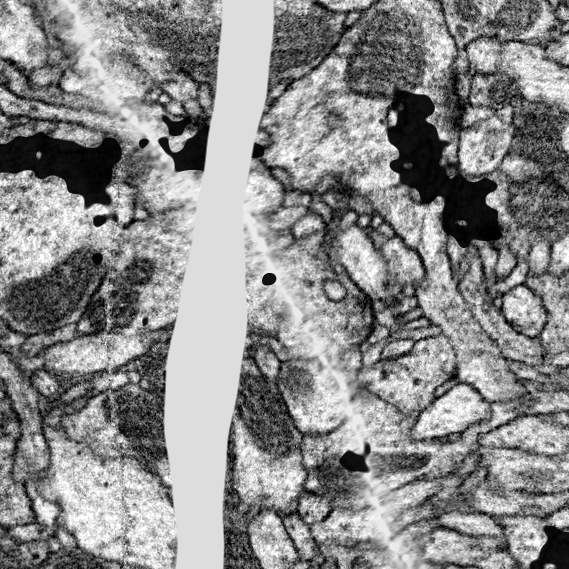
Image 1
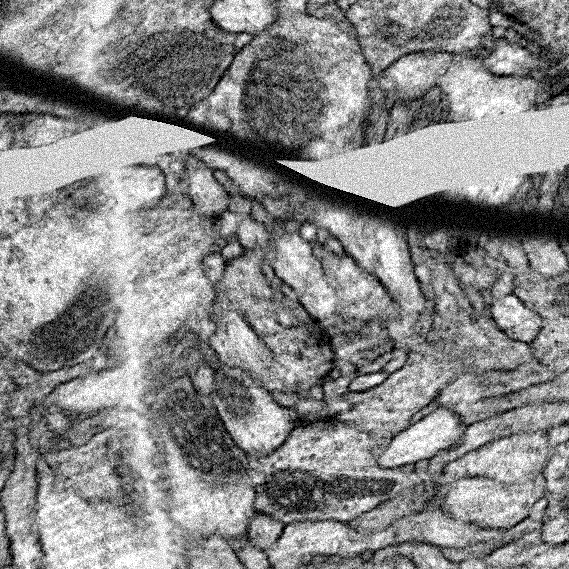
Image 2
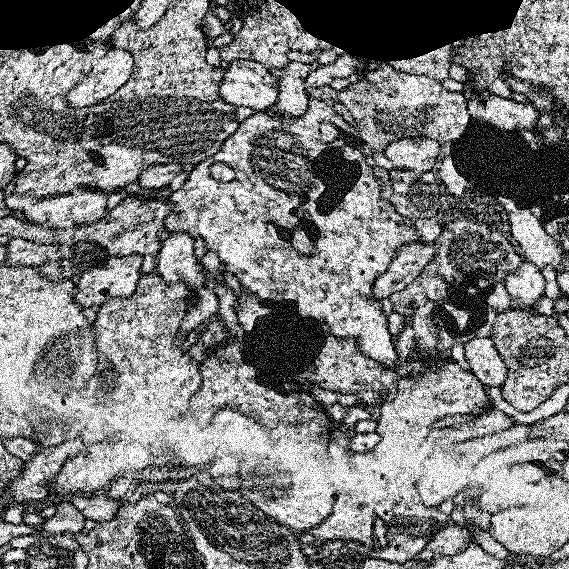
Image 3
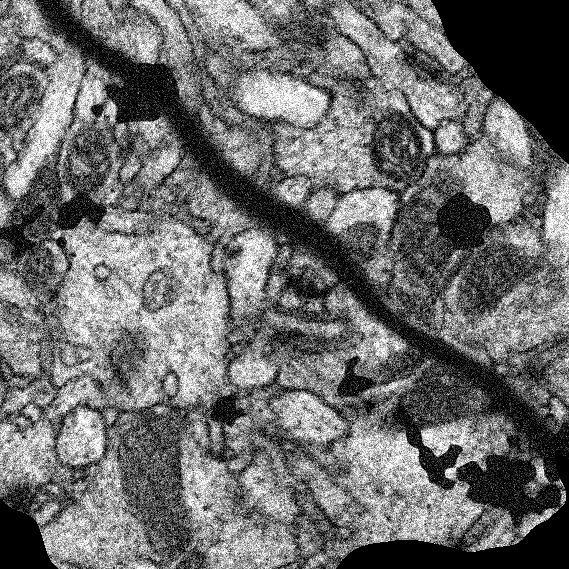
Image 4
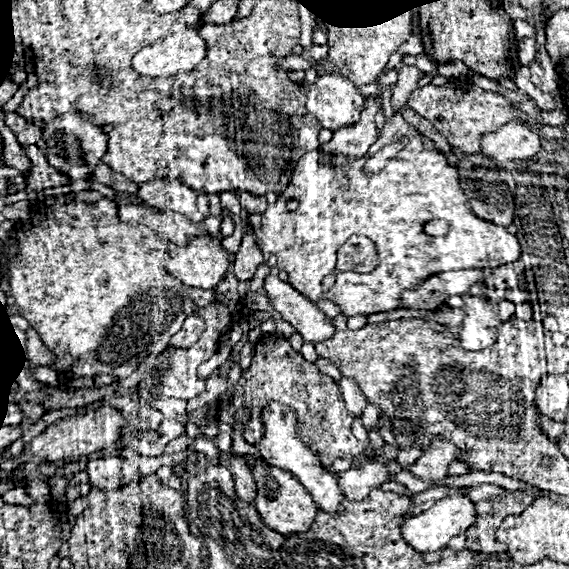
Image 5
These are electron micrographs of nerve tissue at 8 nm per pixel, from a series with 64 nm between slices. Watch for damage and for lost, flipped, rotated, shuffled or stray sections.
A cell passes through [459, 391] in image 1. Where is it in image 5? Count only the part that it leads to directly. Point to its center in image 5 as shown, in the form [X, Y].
[431, 531]

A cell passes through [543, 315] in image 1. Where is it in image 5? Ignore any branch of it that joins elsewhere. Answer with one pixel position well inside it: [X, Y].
[553, 395]

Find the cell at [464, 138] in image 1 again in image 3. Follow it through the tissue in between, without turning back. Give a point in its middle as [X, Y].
[410, 261]

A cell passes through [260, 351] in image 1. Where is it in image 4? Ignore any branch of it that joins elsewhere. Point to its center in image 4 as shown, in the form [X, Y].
[378, 267]

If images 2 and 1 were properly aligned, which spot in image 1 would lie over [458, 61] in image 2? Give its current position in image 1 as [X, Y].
[528, 50]

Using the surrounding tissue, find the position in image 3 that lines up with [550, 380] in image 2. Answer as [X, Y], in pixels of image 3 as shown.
[526, 422]

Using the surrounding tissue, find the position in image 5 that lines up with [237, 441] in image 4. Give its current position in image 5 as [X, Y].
[217, 213]

